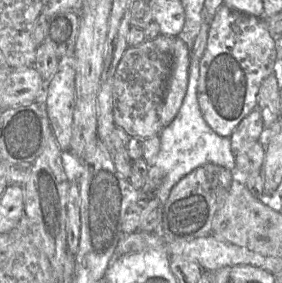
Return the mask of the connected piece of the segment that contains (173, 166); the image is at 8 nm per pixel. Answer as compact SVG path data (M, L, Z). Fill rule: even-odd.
M195 63L195 73L193 73L193 70L189 70L189 81L186 95L177 116L168 126L164 127L159 134L160 151L158 153L154 166L165 173L165 178L162 184L156 190L155 197L160 201L162 206L164 206L164 204L166 203L172 188L183 177L187 176L198 167L201 167L206 164L215 164L224 167L230 171L236 170L235 155L231 150L230 139L216 134L207 125L201 114L197 97L198 79L199 78L196 78L196 63Z

